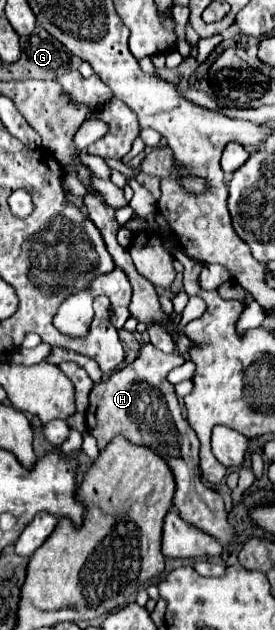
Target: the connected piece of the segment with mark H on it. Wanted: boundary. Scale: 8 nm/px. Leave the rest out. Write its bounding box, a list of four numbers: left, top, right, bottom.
[86,343,236,545]

